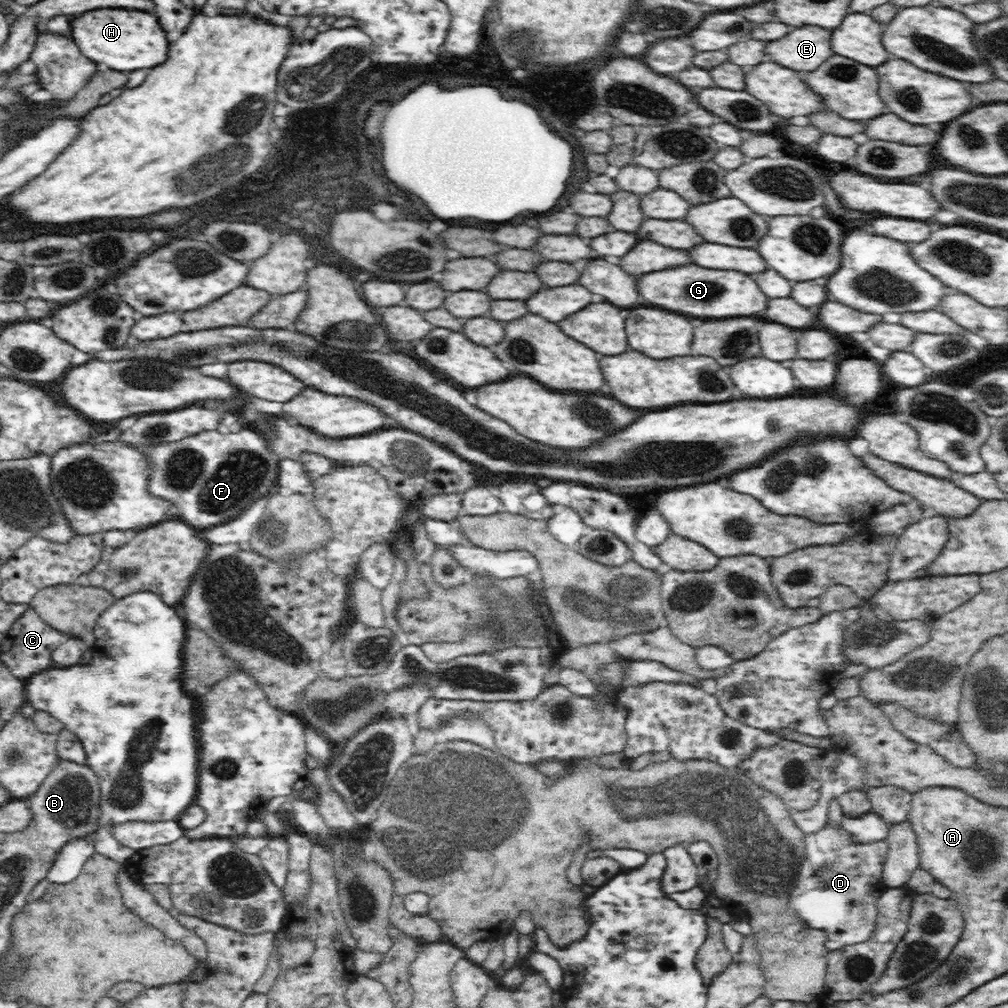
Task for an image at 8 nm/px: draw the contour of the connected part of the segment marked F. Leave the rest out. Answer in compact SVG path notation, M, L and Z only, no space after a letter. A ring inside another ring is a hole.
M254 428L250 430L240 430L236 433L222 434L217 430L210 432L200 432L196 436L188 436L187 439L180 440L174 444L158 444L155 447L143 447L142 451L153 462L156 467L152 474L152 492L158 496L164 496L172 500L180 510L184 522L204 528L220 522L228 522L230 518L235 518L242 514L252 502L258 498L267 498L273 493L273 488L277 485L279 476L278 460L273 452L266 446L262 437Z

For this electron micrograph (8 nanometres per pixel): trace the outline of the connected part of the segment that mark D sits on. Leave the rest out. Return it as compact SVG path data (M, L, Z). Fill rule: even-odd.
M830 824L816 835L806 836L806 859L802 870L798 872L796 886L790 891L790 906L810 926L810 929L828 932L825 942L826 950L834 952L849 944L868 940L876 927L876 901L889 888L882 882L882 872L887 860L888 843L886 840L870 844L855 844L849 839L848 833L840 829L832 829Z

